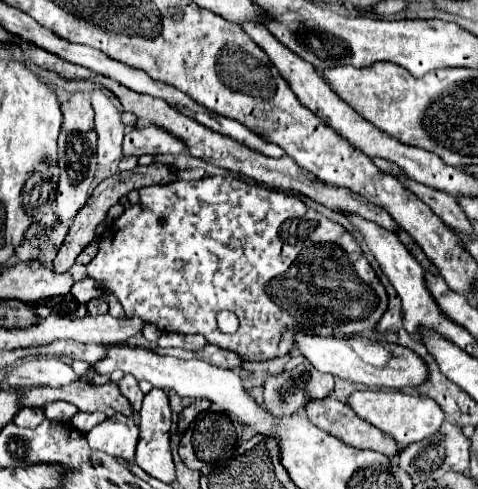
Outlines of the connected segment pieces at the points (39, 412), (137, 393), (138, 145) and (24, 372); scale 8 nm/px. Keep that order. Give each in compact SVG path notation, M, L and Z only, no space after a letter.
M22 407L12 421L18 427L32 427L34 429L44 421L44 409L42 407Z
M124 375L124 379L118 383L118 387L120 387L120 393L130 401L132 411L138 415L138 413L140 413L142 399L144 399L144 393L140 391L138 381L136 381L132 375Z
M144 125L144 127L134 127L132 131L126 133L122 151L124 155L158 155L158 153L170 153L170 155L180 155L184 145L180 139L172 139L168 131L160 131L160 127Z
M40 357L30 359L6 373L6 383L12 387L60 387L72 383L78 375L72 371L72 367L56 357Z

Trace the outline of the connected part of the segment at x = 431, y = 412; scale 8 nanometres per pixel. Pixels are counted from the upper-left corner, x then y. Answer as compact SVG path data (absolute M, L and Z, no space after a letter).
M386 389L356 391L348 397L348 405L370 425L374 425L382 433L390 435L400 447L410 445L412 441L408 441L408 439L424 439L428 435L434 435L444 421L444 411L440 409L440 405L434 399L430 399L426 395L410 395L410 393L394 391L394 389L390 389L390 391L386 391Z

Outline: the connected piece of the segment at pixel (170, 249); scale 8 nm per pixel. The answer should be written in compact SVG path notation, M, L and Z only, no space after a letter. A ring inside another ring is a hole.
M202 177L192 183L174 181L166 185L150 185L140 189L140 203L126 209L116 221L110 223L108 231L100 235L98 255L88 263L88 275L100 283L102 289L110 291L124 307L126 317L138 317L144 323L156 325L160 331L176 333L198 333L208 339L212 345L220 345L226 351L236 351L244 361L268 361L292 351L292 331L312 331L312 335L354 335L372 329L384 307L388 305L388 295L372 271L370 263L362 255L360 245L350 233L346 233L338 223L326 219L324 215L308 209L298 197L290 197L282 191L270 191L260 185L250 185L232 177ZM220 309L234 311L240 319L240 329L234 335L226 335L216 325L216 313Z

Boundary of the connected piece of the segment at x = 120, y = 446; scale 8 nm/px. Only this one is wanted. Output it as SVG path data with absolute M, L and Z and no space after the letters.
M114 415L98 423L92 431L86 433L88 445L96 451L104 451L114 457L124 457L134 461L134 451L138 443L138 425L134 417Z

